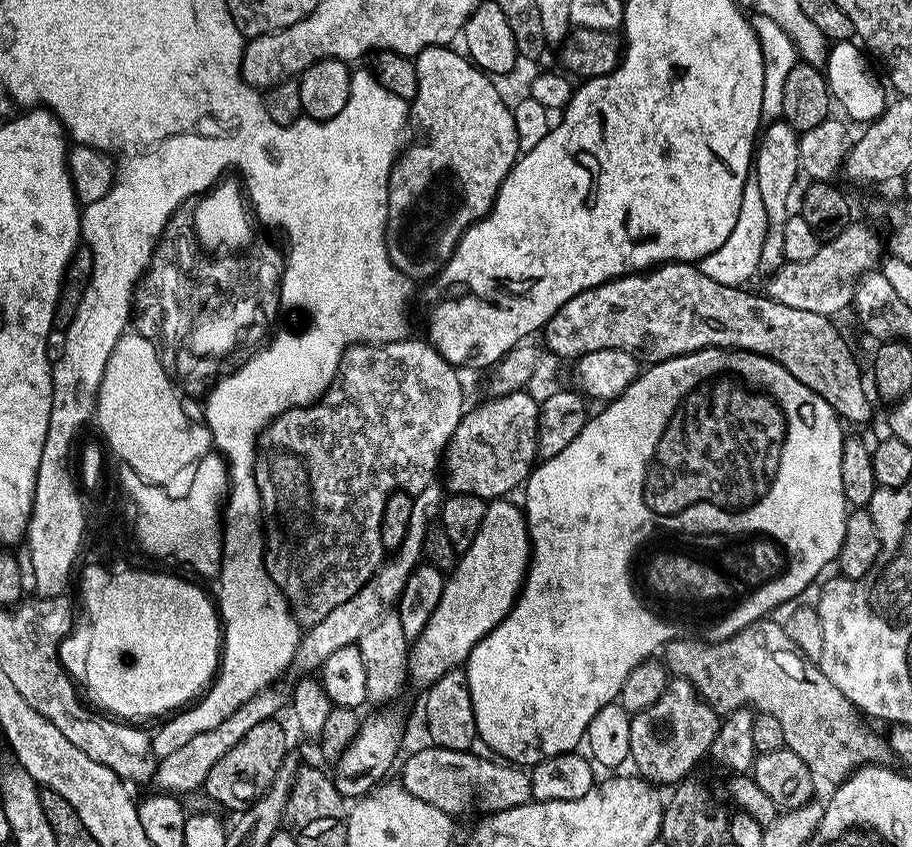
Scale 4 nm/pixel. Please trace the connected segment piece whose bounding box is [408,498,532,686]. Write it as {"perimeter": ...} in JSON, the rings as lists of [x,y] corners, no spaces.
{"perimeter":[[[501,498],[491,501],[486,510],[486,518],[482,518],[482,526],[470,550],[466,550],[457,559],[455,567],[445,579],[442,598],[438,598],[438,606],[426,622],[426,632],[418,634],[416,640],[411,641],[408,653],[408,674],[411,683],[427,685],[433,680],[442,678],[450,670],[461,667],[468,656],[510,614],[520,596],[520,589],[524,586],[524,577],[528,574],[528,562],[532,558],[532,539],[528,537],[528,518],[519,503],[511,504],[511,499]]]}

